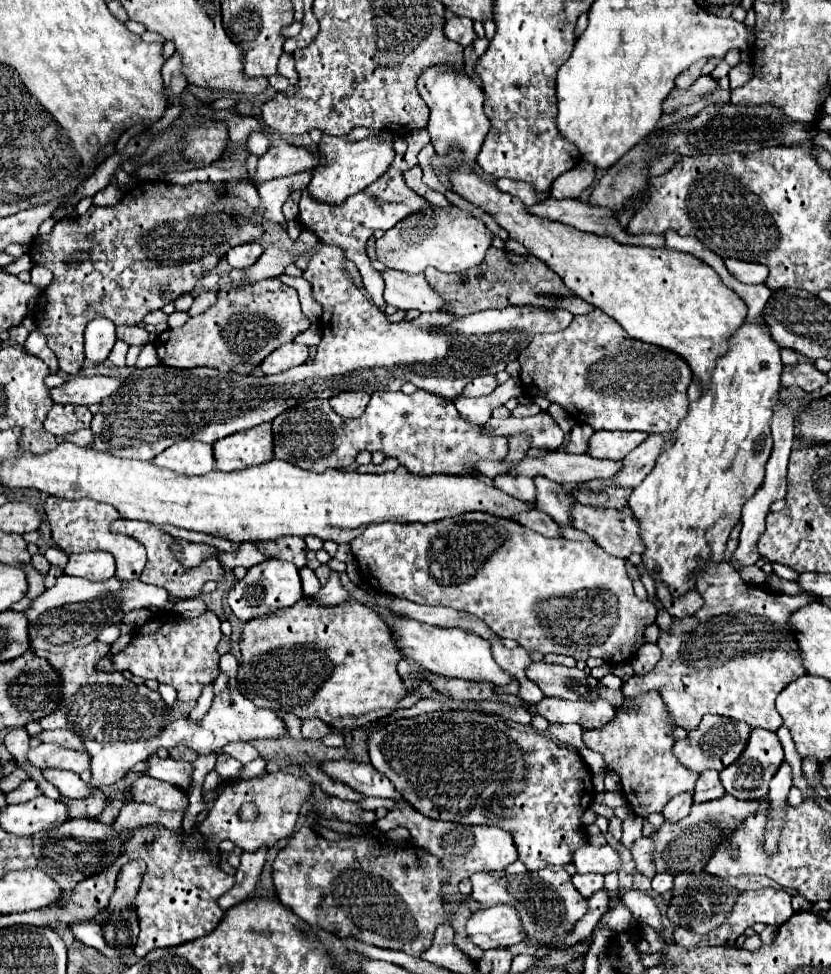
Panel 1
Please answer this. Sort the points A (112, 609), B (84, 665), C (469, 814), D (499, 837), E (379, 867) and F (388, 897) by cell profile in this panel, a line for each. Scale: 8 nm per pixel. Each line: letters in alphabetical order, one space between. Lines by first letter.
A
B
C
D
E F

